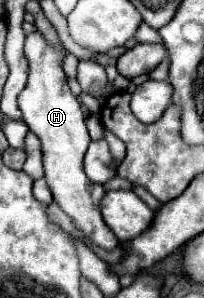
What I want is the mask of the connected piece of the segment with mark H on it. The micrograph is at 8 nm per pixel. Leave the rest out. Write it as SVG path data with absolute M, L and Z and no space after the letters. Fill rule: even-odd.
M32 32L26 36L24 44L24 54L30 62L30 74L28 74L28 84L24 92L18 96L18 106L24 114L24 122L30 126L30 130L40 138L42 144L42 164L46 172L46 182L48 188L54 196L54 202L66 212L76 228L92 240L92 244L104 248L104 250L114 250L120 242L110 232L110 228L104 224L102 214L100 214L100 200L106 194L102 184L94 184L88 180L82 168L82 160L90 142L86 124L84 124L84 114L80 108L80 102L68 88L66 74L62 70L62 58L66 54L64 48L56 50L46 44L40 32Z

